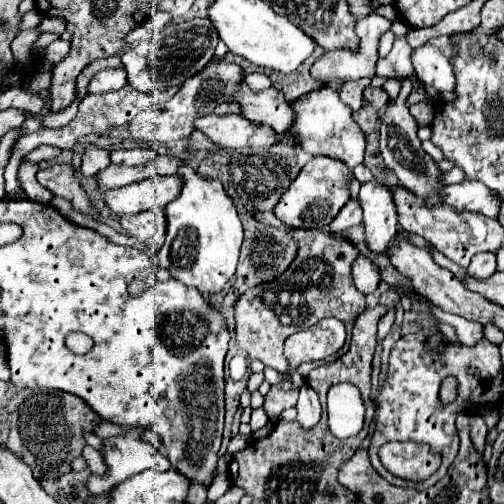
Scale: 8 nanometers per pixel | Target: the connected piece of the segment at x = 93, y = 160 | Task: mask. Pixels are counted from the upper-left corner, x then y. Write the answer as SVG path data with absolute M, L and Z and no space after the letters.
M94 144L86 146L84 156L82 156L82 174L88 178L94 178L102 168L106 168L110 164L110 152L96 148Z

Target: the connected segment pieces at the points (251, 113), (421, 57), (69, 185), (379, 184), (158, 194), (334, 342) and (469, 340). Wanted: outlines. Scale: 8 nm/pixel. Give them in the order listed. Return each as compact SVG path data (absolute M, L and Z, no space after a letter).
M240 84L240 94L236 96L236 102L240 102L242 114L250 122L266 124L276 134L282 134L294 126L296 112L292 112L292 106L284 100L284 94L276 88L254 94L246 84Z
M426 42L424 46L414 48L412 50L412 66L422 84L430 84L438 92L454 90L456 80L454 80L452 64L446 56L442 56L442 52L436 46Z
M56 164L56 166L50 166L50 168L42 170L42 172L38 170L36 180L44 188L48 188L52 194L70 200L76 210L84 212L90 218L96 218L94 208L90 206L90 202L86 198L86 192L82 190L79 180L76 180L76 176L72 174L70 164Z
M372 180L360 188L360 206L364 212L364 242L370 252L386 252L392 236L398 230L396 206L384 180Z
M154 176L136 184L128 184L104 194L104 204L116 214L138 214L152 208L164 208L180 194L178 176Z
M324 318L318 324L292 334L284 344L284 356L288 360L289 374L302 362L316 362L336 354L346 340L346 328L336 318Z
M430 306L430 310L432 310L432 314L434 314L440 322L446 322L446 324L450 324L450 326L456 328L458 340L460 340L462 344L474 346L478 340L484 338L484 334L482 334L482 324L464 320L464 318L460 318L460 316L454 316L454 314L448 314L448 312L444 312L444 310L438 308L438 306Z

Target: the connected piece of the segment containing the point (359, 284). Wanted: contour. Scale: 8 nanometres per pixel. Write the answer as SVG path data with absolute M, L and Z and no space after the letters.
M360 256L352 264L352 278L354 278L354 286L360 292L374 292L380 284L380 270L370 260Z

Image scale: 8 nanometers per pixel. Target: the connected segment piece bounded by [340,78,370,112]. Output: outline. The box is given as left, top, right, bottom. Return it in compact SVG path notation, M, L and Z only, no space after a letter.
M368 78L358 80L358 82L346 82L340 90L340 100L344 100L344 104L350 106L352 112L356 112L360 108L360 100L362 100L362 90L370 84Z

